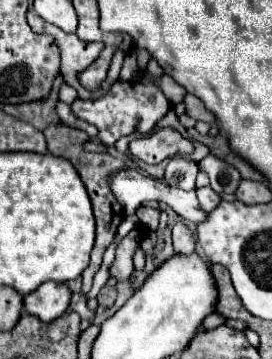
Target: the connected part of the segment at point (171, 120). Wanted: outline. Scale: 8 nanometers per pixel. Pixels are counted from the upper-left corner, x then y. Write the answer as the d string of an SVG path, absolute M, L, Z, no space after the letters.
M169 109L169 113L157 123L157 127L155 129L159 129L159 127L173 127L173 129L177 129L177 131L181 131L181 133L185 133L185 127L179 123L179 119L177 119L177 115L175 115L175 111L173 109Z

